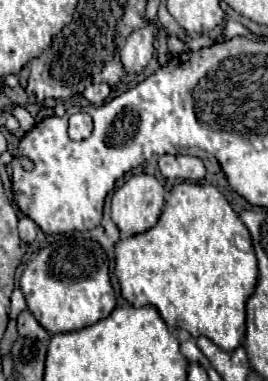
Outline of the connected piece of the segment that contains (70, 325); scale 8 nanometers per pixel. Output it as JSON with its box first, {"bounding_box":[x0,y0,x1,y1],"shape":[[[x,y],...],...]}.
{"bounding_box":[20,239,116,333],"shape":[[[62,239],[42,249],[24,269],[20,289],[26,295],[26,305],[34,319],[48,333],[66,333],[94,325],[108,317],[116,307],[114,289],[110,285],[108,257],[96,241],[90,239]]]}

